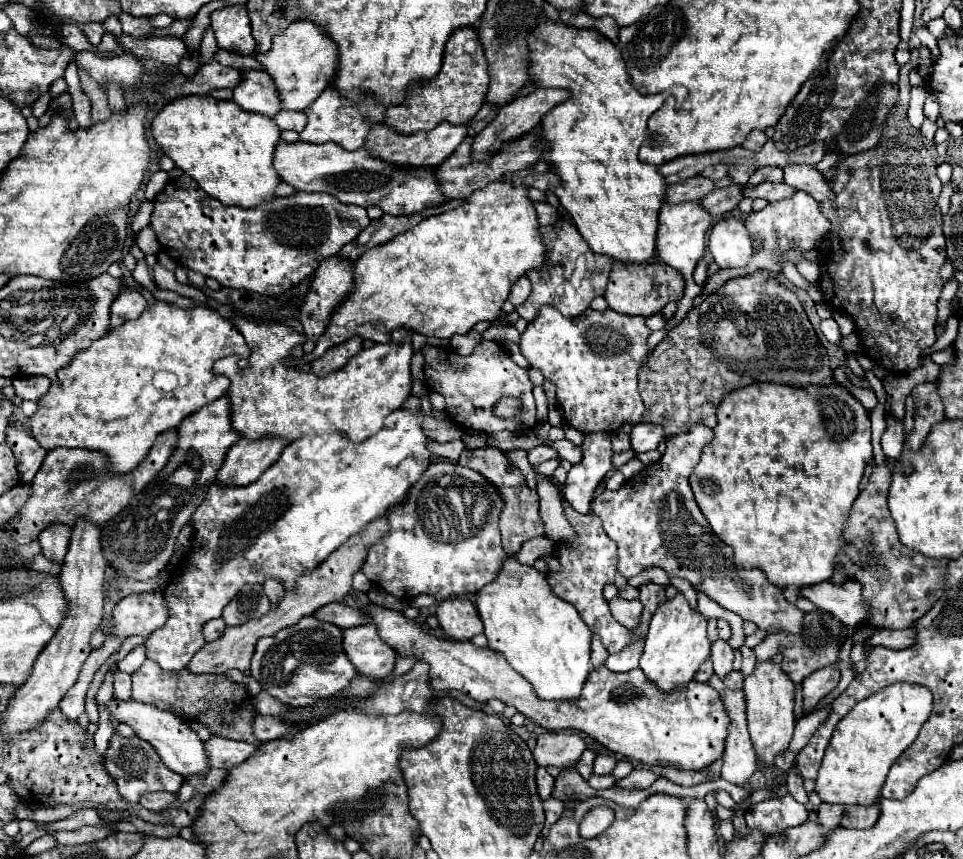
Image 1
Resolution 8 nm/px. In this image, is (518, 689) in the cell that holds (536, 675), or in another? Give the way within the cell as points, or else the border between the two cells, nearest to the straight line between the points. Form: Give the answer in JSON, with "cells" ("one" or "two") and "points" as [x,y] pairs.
{"cells":"two","points":[[507,663],[516,672],[519,672],[519,675],[526,678],[527,683],[534,687],[539,699],[549,701]]}

